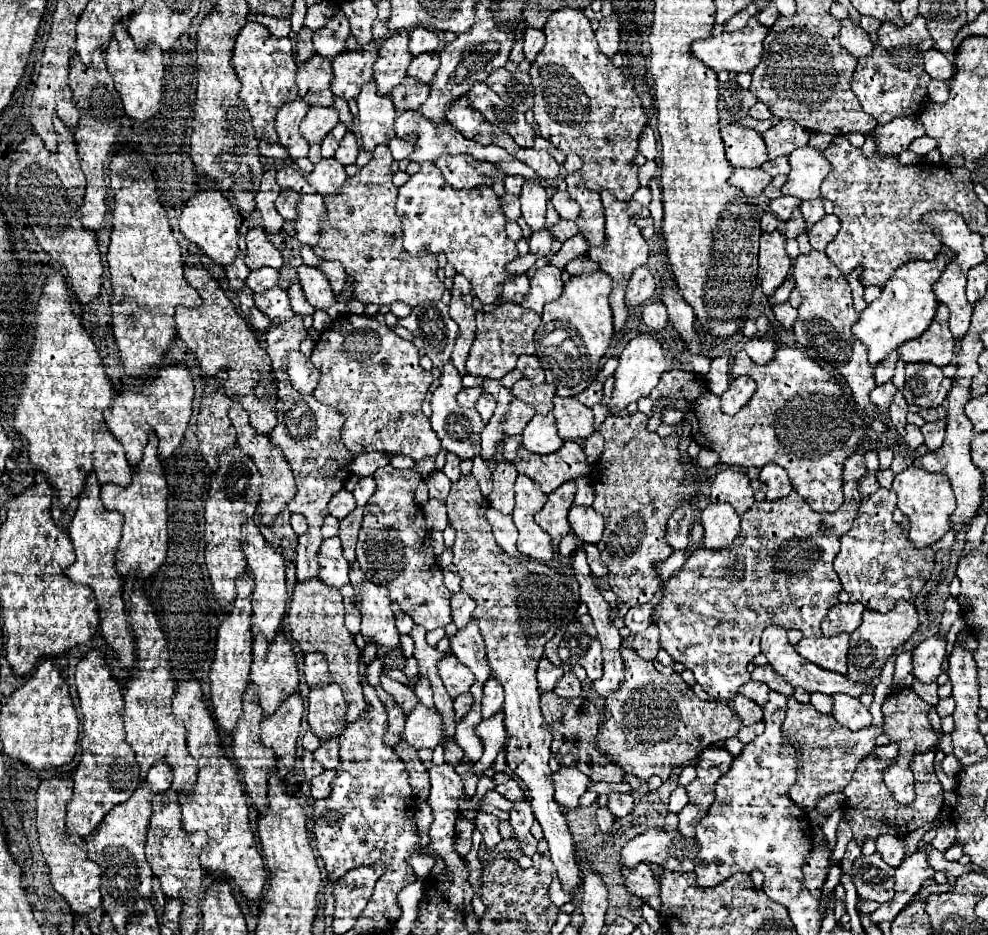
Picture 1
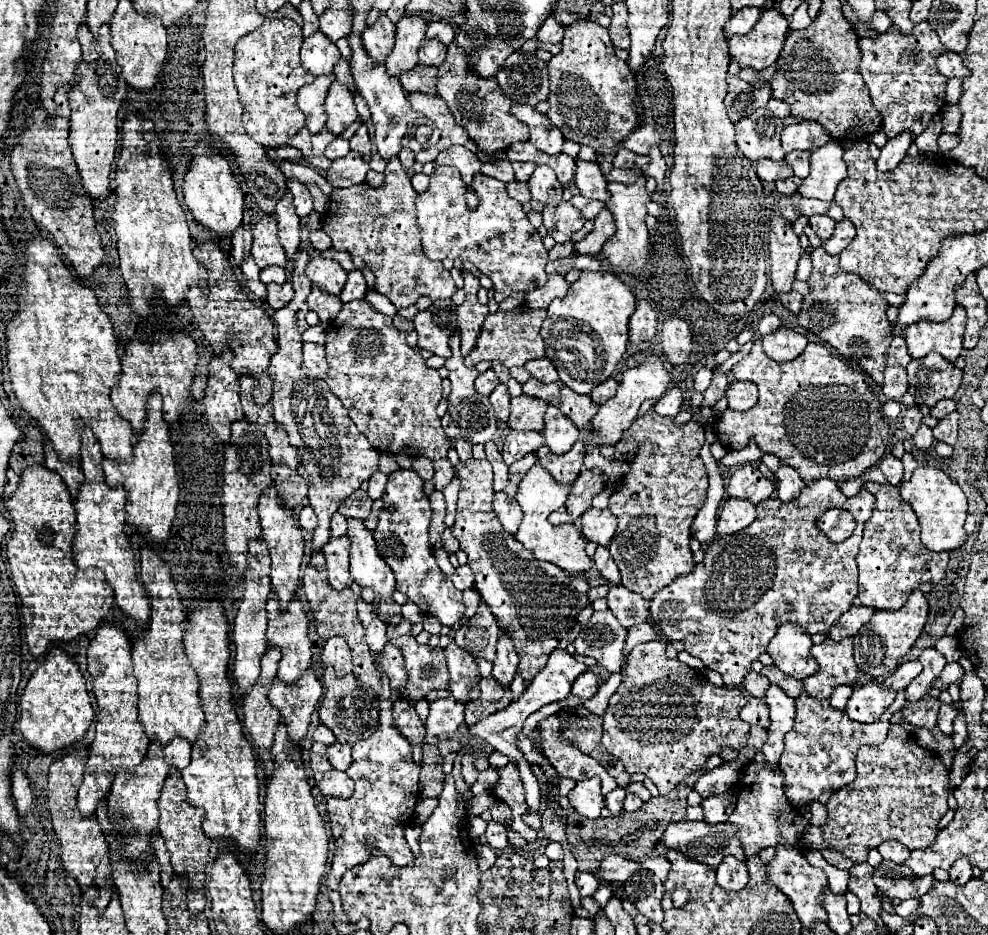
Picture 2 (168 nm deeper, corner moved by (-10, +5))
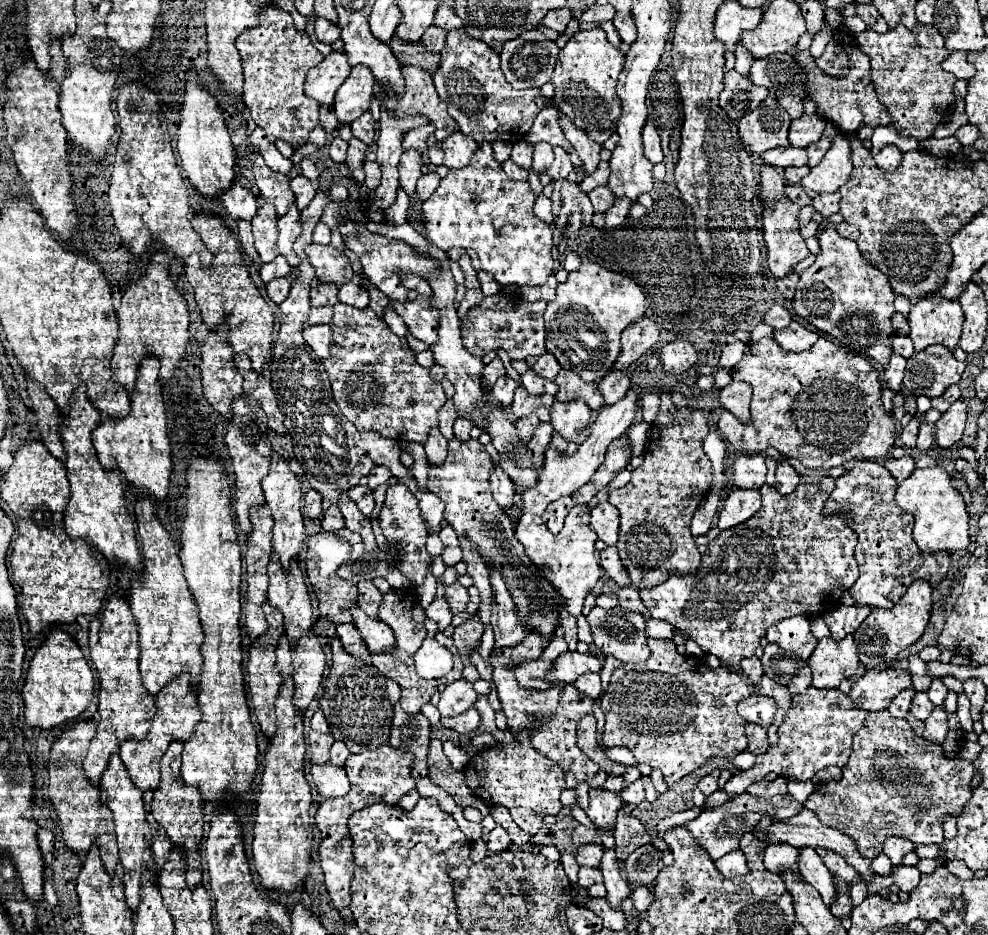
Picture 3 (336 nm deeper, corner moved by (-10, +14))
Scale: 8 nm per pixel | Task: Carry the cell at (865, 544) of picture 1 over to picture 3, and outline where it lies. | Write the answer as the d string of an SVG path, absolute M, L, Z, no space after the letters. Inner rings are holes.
M862 460L856 462L850 470L846 470L840 478L836 478L836 488L832 490L832 500L824 506L824 516L844 514L848 516L848 526L858 534L856 560L860 568L860 576L856 584L848 590L854 598L854 604L868 604L870 608L890 610L898 604L898 600L906 594L908 586L922 578L932 586L946 578L950 568L950 554L936 552L924 554L918 550L912 540L912 524L914 518L904 512L896 500L896 480L884 468L882 462Z

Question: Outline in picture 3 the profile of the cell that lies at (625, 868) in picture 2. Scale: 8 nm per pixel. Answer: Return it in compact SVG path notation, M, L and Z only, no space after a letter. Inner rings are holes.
M586 844L584 848L578 848L574 858L578 860L580 866L588 866L588 868L598 868L600 860L604 854L604 846L600 844Z

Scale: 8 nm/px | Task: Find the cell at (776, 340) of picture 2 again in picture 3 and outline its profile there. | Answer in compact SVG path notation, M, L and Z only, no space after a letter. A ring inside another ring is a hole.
M792 322L788 328L774 332L774 340L776 340L784 350L790 350L790 352L804 352L804 350L812 348L812 344L816 344L818 338L820 338L818 334L806 330L806 328L800 326L798 322Z

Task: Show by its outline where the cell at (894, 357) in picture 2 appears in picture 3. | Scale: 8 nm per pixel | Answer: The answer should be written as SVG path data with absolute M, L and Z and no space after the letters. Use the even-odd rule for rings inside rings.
M894 336L894 352L908 358L914 354L914 346L912 346L912 340L908 336Z

